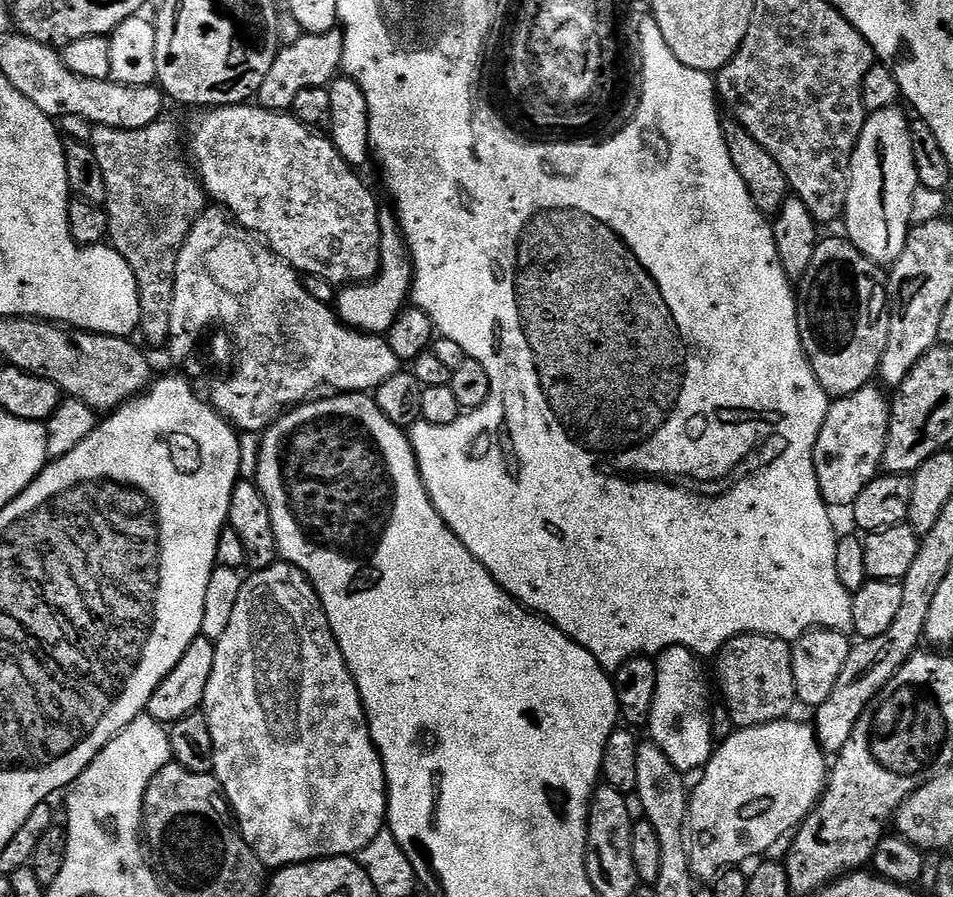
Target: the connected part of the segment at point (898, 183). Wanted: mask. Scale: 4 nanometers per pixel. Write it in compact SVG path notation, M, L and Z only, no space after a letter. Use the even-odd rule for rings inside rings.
M897 106L878 110L865 119L852 155L848 201L842 217L842 224L848 227L847 239L866 258L881 266L891 266L906 246L913 227L912 203L920 182L914 166L910 116L902 109Z

